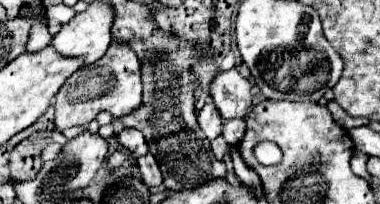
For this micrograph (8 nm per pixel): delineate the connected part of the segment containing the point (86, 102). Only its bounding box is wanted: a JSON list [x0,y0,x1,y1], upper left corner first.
[53,42,143,130]

